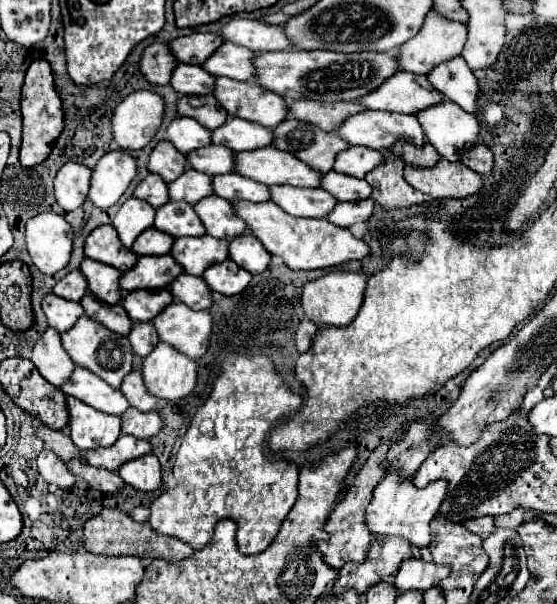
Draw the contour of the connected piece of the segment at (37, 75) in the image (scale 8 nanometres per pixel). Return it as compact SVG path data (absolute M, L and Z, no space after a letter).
M35 60L27 70L25 84L21 90L21 116L23 116L23 140L19 150L19 162L21 166L35 166L49 156L49 150L53 148L53 142L59 138L63 126L61 100L57 98L53 74L45 60Z

